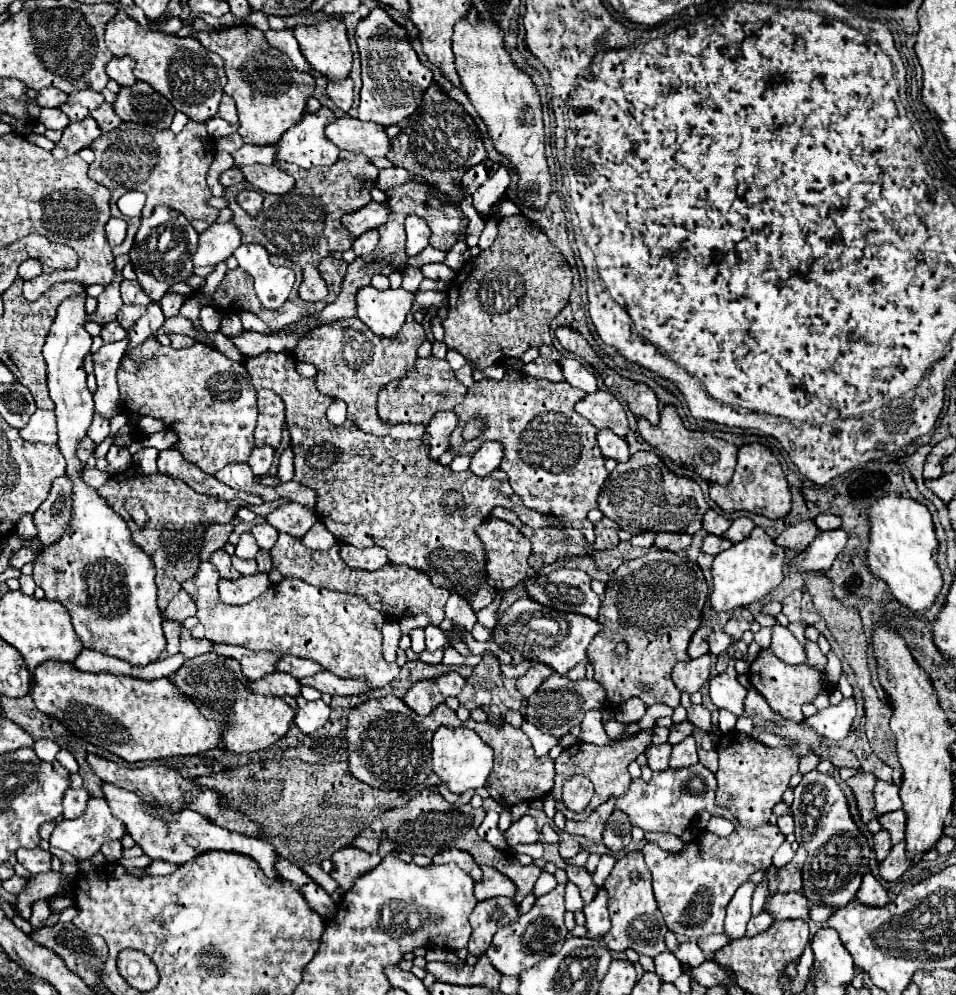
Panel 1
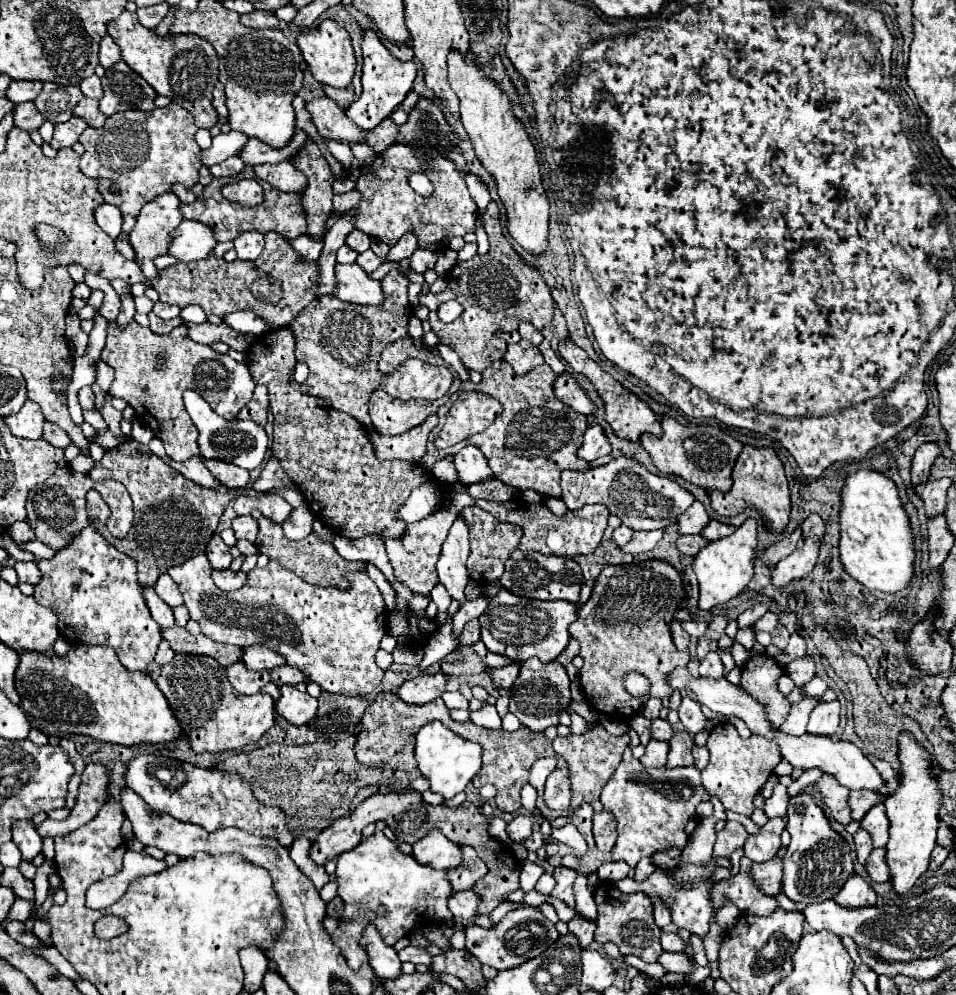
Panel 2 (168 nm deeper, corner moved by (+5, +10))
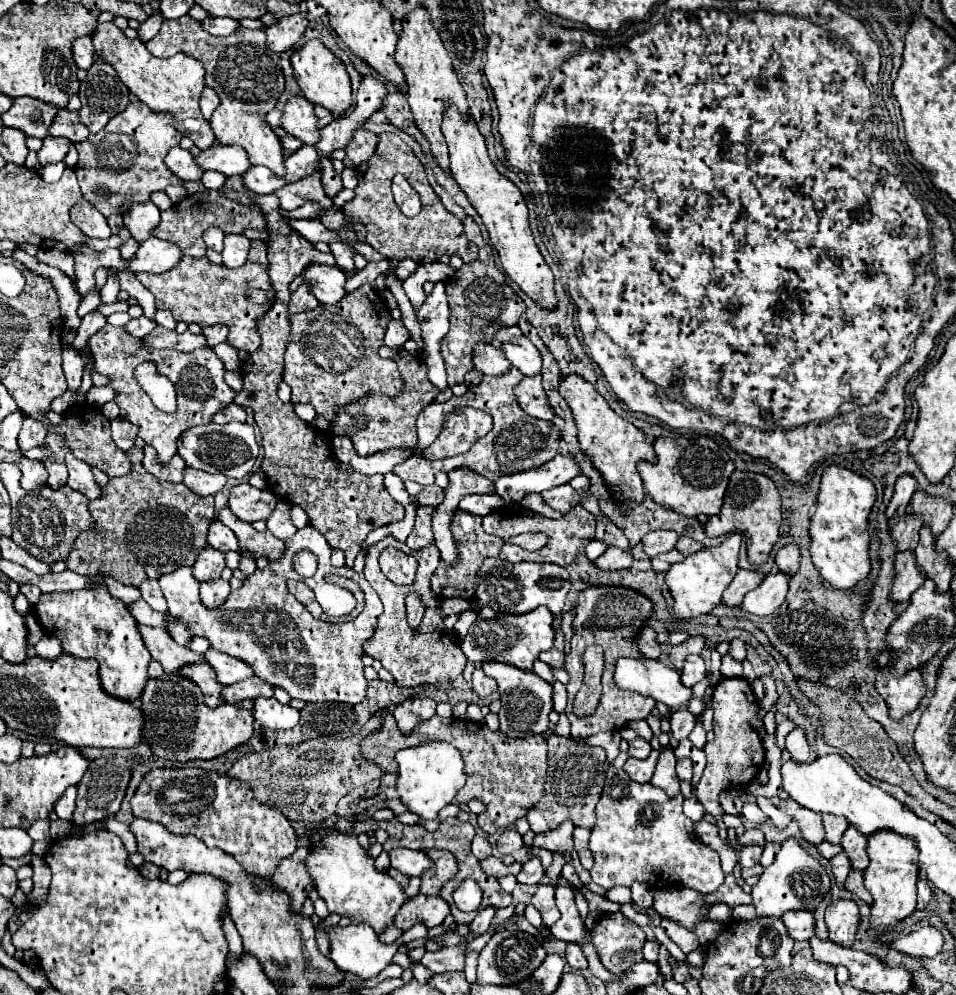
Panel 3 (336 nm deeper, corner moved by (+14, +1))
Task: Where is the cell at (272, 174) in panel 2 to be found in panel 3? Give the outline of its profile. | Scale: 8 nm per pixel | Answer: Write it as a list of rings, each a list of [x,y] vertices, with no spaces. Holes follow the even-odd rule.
[[[313,172],[313,176],[305,176],[297,182],[285,184],[281,190],[275,192],[275,196],[281,200],[281,208],[285,210],[295,210],[301,208],[305,202],[317,202],[321,212],[313,218],[321,218],[323,212],[327,212],[333,206],[333,200],[325,196],[323,184],[321,184],[321,174]]]

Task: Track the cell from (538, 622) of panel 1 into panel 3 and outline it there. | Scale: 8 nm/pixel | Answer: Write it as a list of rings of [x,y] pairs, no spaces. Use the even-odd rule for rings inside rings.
[[[489,606],[481,608],[477,620],[471,624],[465,638],[461,638],[461,650],[473,664],[503,662],[525,672],[531,672],[535,658],[549,650],[553,644],[553,614],[547,608],[535,608],[533,612],[513,616],[493,612]]]

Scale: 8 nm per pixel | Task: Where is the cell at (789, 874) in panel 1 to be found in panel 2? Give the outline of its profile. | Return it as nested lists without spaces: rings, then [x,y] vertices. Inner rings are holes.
[[[774,857],[766,863],[752,865],[754,881],[766,891],[766,895],[778,895],[782,891],[782,857]]]

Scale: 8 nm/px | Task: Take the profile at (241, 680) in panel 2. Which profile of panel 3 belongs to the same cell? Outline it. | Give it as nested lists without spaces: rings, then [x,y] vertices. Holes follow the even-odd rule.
[[[187,664],[179,670],[175,670],[177,676],[181,678],[187,678],[191,680],[193,684],[199,686],[199,690],[203,692],[203,698],[205,698],[205,704],[209,704],[209,708],[217,708],[221,704],[221,684],[217,684],[215,676],[213,676],[213,670],[209,668],[209,664]]]

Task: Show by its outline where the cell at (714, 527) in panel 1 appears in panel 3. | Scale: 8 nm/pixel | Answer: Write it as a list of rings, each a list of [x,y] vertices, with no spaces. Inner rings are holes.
[[[655,530],[655,532],[649,532],[643,536],[641,544],[643,544],[643,550],[649,558],[661,554],[661,552],[669,552],[675,548],[677,544],[677,538],[679,534],[677,532],[671,532],[671,530]]]

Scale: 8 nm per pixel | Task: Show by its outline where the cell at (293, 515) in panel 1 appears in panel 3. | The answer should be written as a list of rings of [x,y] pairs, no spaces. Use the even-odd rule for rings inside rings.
[[[247,482],[233,486],[231,496],[229,496],[231,512],[239,520],[245,520],[245,522],[267,520],[275,502],[277,502],[277,496],[273,496],[273,492],[253,488]]]

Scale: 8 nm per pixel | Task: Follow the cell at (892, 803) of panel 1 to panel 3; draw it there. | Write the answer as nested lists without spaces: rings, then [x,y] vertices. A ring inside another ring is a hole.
[[[823,814],[823,828],[825,828],[823,840],[825,840],[825,842],[831,842],[831,844],[839,844],[841,834],[845,832],[847,824],[845,824],[845,820],[841,820],[841,816]]]

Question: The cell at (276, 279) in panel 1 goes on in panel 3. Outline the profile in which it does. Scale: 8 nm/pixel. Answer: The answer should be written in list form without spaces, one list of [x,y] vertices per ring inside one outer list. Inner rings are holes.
[[[227,234],[225,236],[225,248],[221,252],[223,264],[227,268],[239,268],[241,264],[245,264],[249,248],[251,248],[251,240],[245,238],[243,234]]]

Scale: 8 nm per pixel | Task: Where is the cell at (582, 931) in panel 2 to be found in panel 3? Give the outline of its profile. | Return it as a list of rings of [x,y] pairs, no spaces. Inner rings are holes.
[[[567,944],[567,952],[565,952],[565,960],[571,966],[571,970],[585,970],[587,968],[587,960],[583,950],[577,944]]]

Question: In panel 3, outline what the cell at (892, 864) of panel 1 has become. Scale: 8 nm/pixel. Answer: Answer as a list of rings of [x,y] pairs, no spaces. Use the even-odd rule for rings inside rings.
[[[849,872],[847,880],[845,880],[845,890],[849,890],[851,894],[855,894],[859,900],[863,900],[865,904],[873,904],[873,898],[869,896],[869,890],[863,886],[863,880],[861,880],[861,872]]]

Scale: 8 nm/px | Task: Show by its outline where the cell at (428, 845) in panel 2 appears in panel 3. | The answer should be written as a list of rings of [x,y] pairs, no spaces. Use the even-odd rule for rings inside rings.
[[[407,848],[391,850],[389,860],[391,860],[391,868],[407,876],[421,876],[421,872],[433,866],[431,860],[421,850],[407,850]]]

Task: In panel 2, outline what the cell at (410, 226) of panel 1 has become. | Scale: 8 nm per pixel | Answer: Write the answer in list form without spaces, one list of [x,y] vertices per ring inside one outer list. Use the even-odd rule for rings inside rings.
[[[410,231],[410,233],[402,235],[402,239],[396,243],[396,247],[390,249],[388,261],[400,261],[404,257],[410,257],[416,249],[418,249],[418,237],[414,235],[414,231]]]

